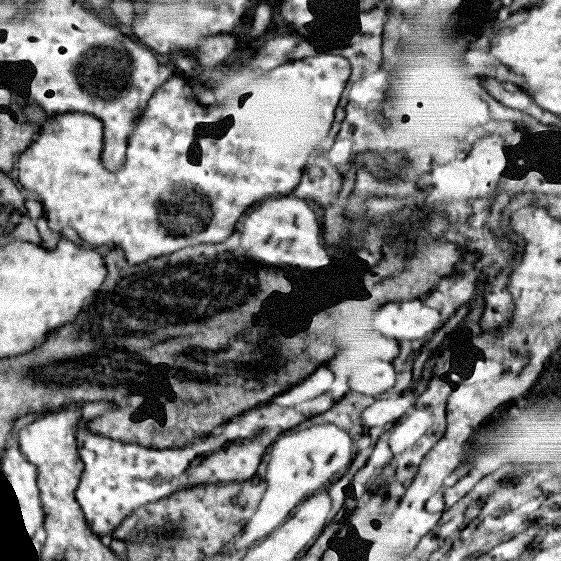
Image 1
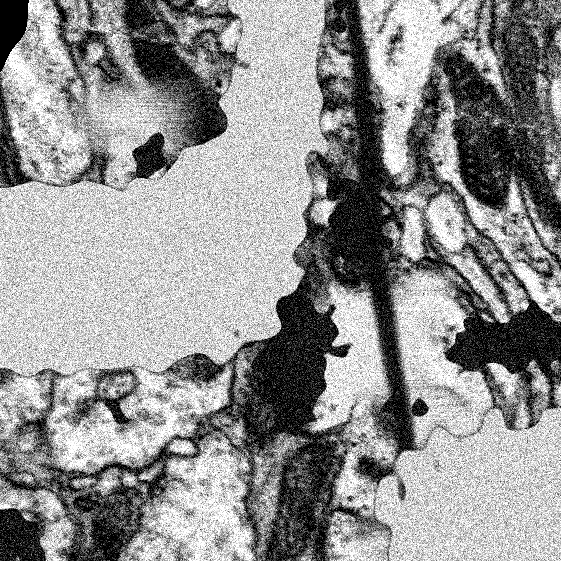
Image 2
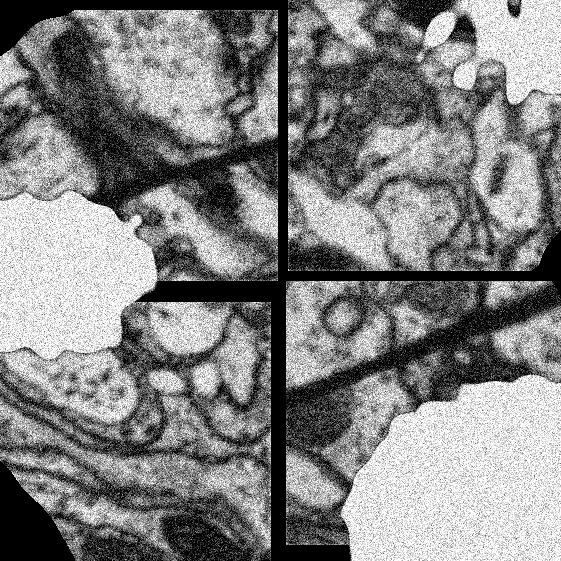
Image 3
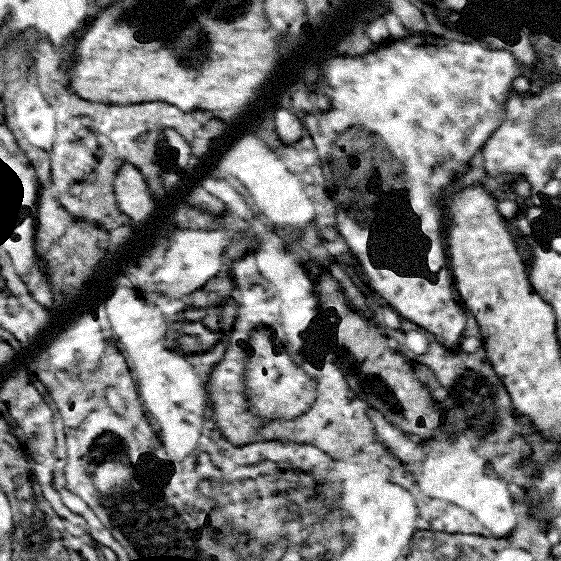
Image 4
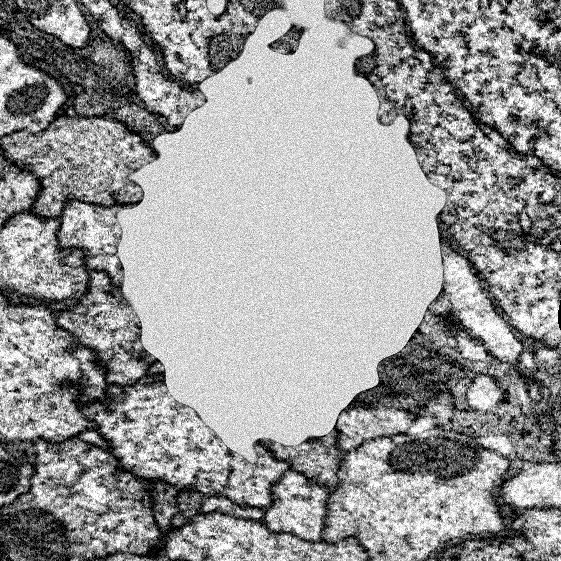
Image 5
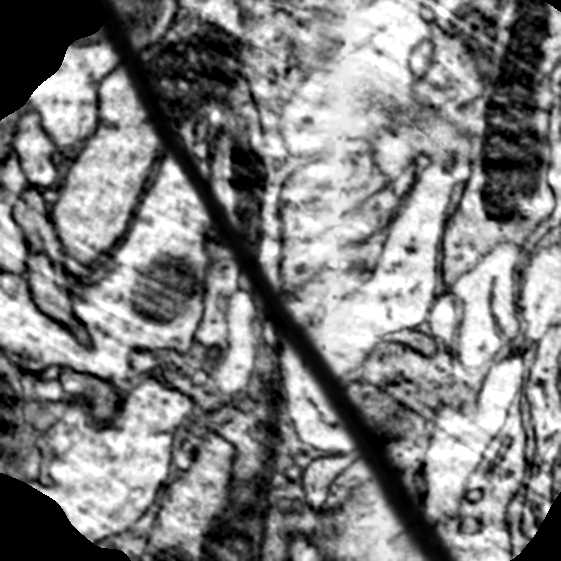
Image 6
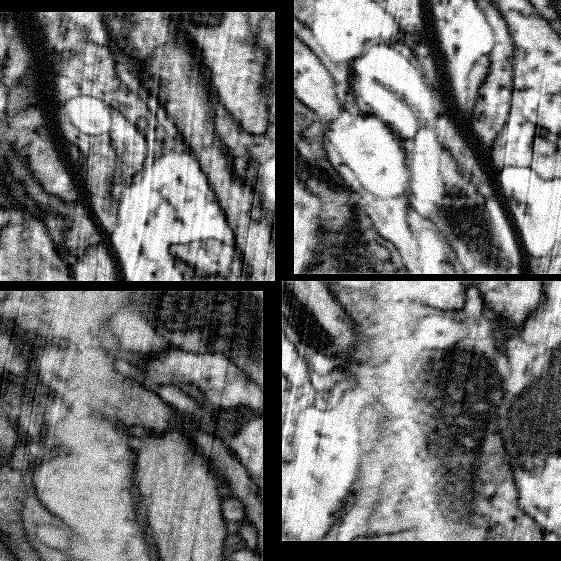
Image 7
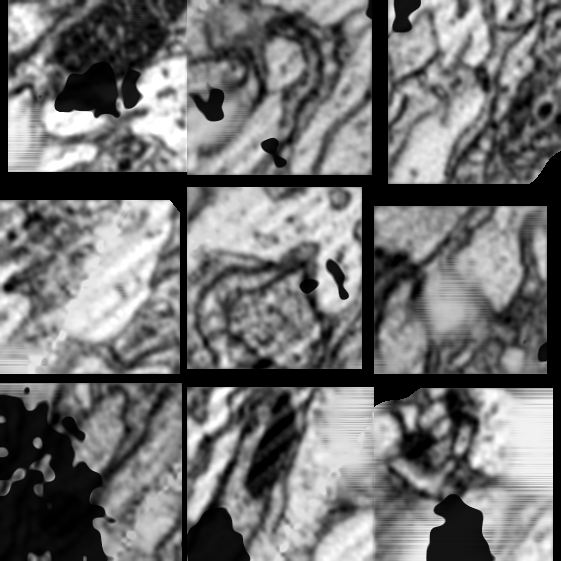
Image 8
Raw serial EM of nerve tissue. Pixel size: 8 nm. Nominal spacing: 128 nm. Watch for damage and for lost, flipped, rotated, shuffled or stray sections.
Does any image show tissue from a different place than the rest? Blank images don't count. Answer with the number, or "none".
5

